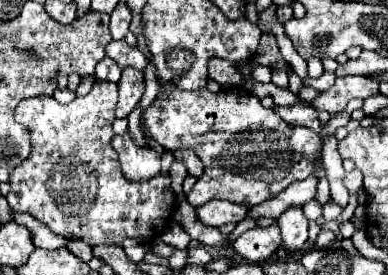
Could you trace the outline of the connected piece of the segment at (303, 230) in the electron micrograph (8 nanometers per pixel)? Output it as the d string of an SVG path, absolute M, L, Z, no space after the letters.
M290 207L286 213L278 217L278 225L282 229L282 247L286 251L302 249L308 239L308 221L302 215L300 207Z

